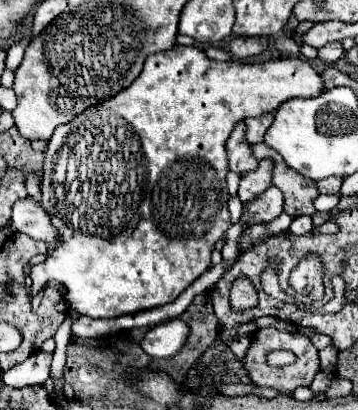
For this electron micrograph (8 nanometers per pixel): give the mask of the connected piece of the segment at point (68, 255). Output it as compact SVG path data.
M174 45L168 51L154 53L150 59L146 59L142 75L134 79L130 87L120 91L116 97L102 101L94 107L88 107L82 111L82 115L76 115L70 123L64 123L58 127L48 141L48 147L44 151L44 167L40 177L40 205L48 211L48 217L58 231L58 247L52 251L52 255L34 265L30 269L32 280L31 293L34 297L48 281L58 281L68 289L68 307L70 311L78 311L82 315L94 317L94 319L106 319L106 317L120 317L128 313L136 313L150 307L160 307L170 301L174 301L192 281L196 281L210 265L210 255L214 249L214 243L228 231L230 227L230 213L228 213L228 189L226 189L226 173L228 173L228 157L226 157L226 141L234 127L240 121L246 121L250 117L258 117L268 111L276 111L280 103L292 97L318 97L322 93L322 77L310 67L304 59L276 59L266 63L218 63L206 57L206 53L196 47L184 47Z

